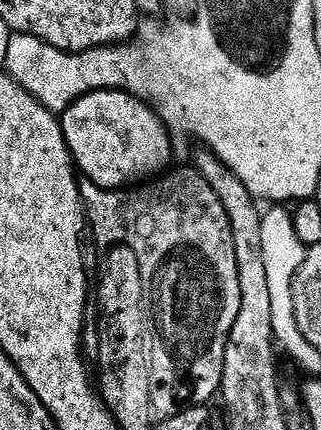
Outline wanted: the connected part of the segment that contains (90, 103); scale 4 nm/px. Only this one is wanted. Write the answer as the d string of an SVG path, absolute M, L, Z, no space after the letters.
M93 91L74 101L60 116L60 121L78 172L88 182L107 191L144 184L160 176L173 159L174 140L163 120L148 103L126 91Z

